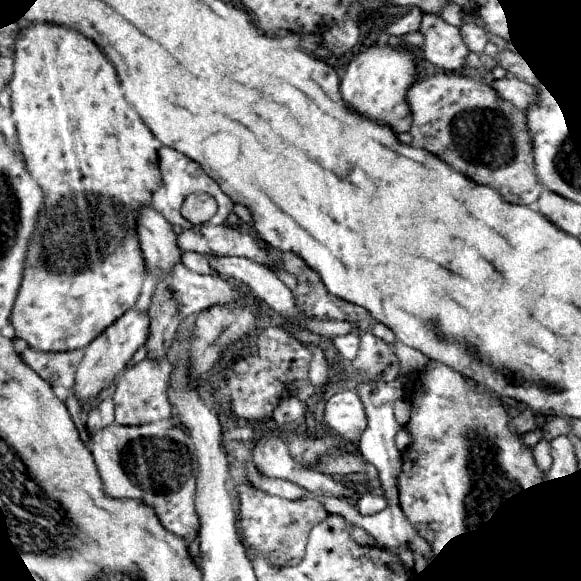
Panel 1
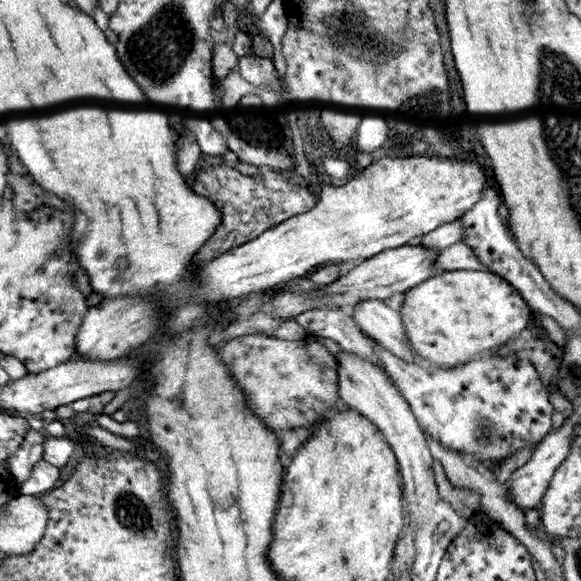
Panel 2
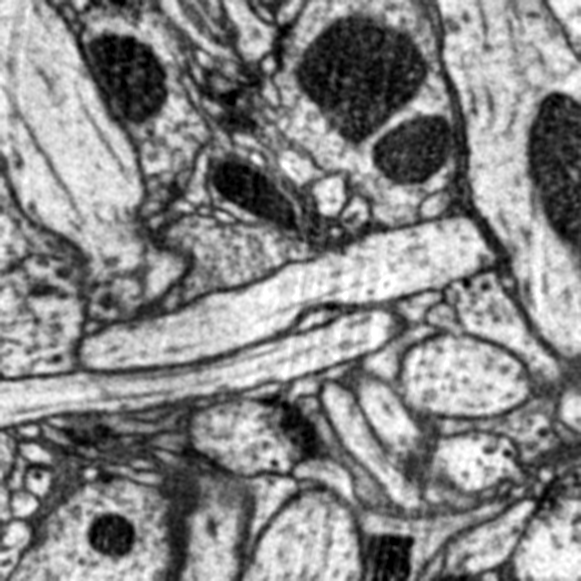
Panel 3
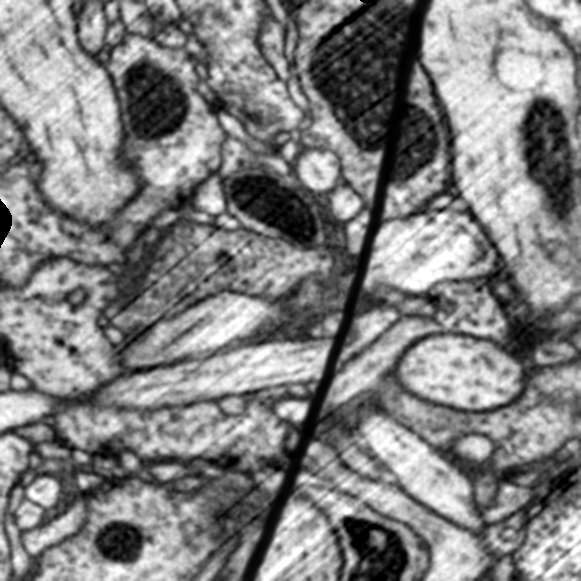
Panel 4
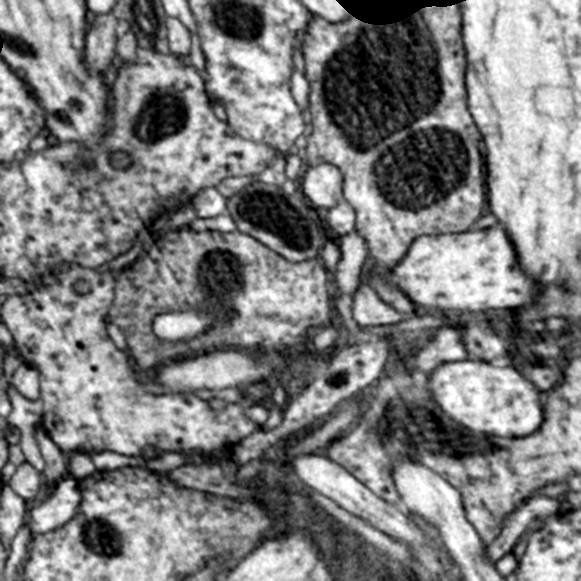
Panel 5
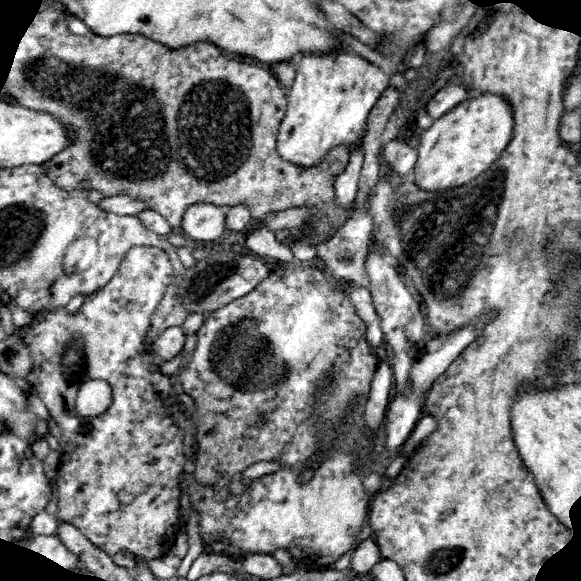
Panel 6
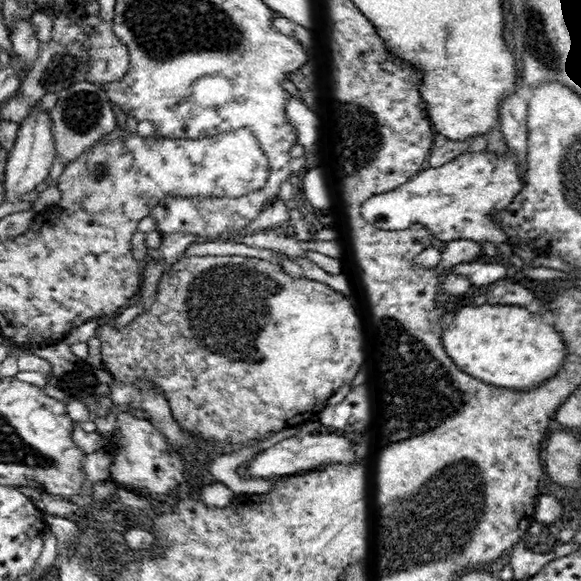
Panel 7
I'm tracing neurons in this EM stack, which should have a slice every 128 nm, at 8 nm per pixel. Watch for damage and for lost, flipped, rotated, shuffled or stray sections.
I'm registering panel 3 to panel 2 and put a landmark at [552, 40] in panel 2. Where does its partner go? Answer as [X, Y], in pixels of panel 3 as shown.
[559, 87]

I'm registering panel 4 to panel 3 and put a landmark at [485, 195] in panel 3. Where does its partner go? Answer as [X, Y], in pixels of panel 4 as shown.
[472, 197]

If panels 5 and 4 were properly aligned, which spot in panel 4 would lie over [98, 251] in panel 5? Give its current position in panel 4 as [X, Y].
[96, 256]

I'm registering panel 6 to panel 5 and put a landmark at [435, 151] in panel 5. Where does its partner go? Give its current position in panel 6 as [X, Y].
[207, 104]

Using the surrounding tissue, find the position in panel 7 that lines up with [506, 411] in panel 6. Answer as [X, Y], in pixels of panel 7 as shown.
[350, 542]

